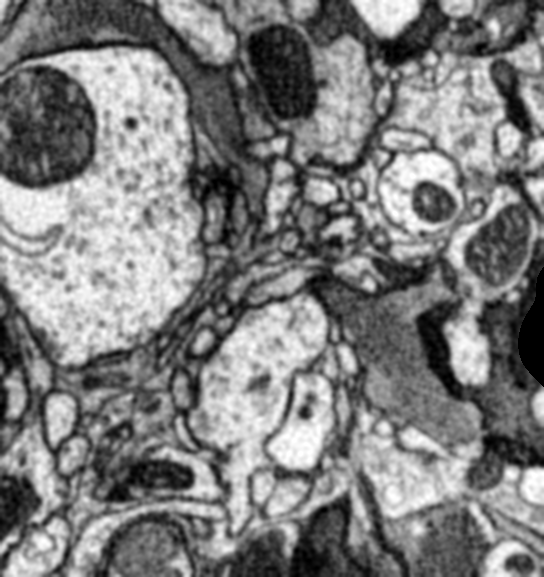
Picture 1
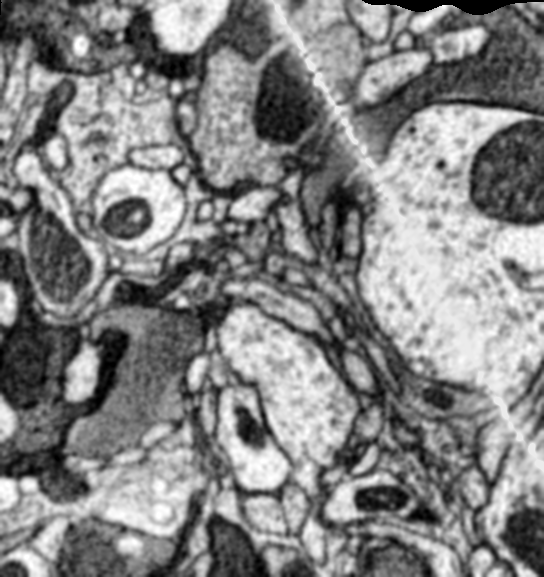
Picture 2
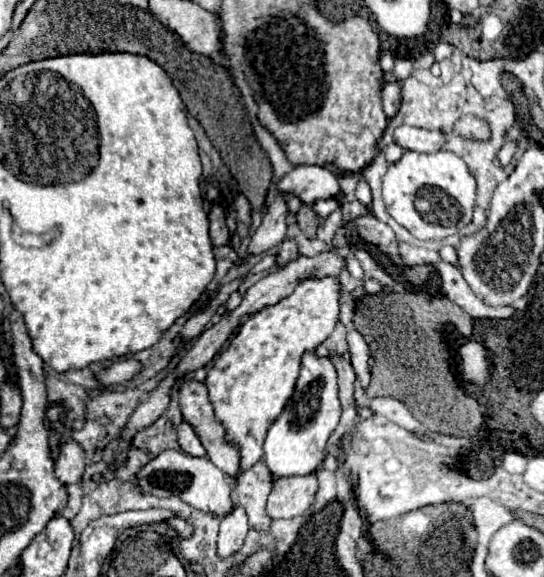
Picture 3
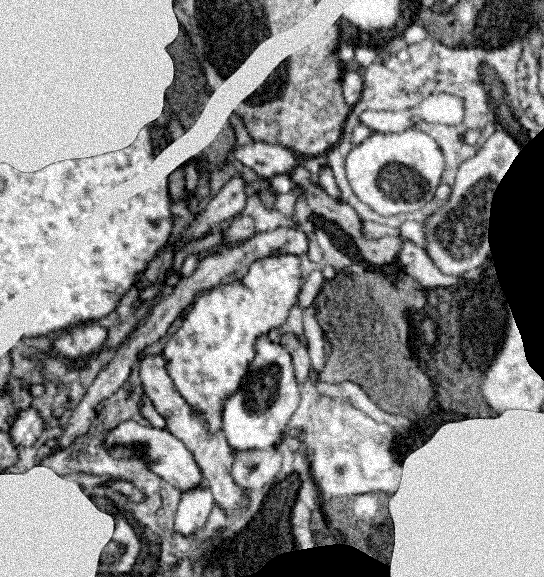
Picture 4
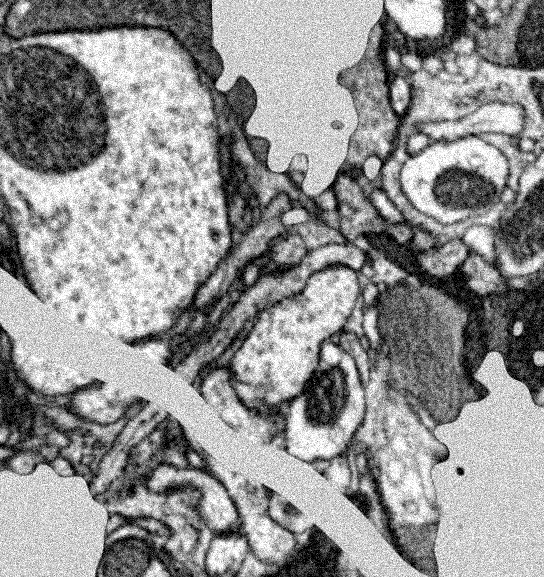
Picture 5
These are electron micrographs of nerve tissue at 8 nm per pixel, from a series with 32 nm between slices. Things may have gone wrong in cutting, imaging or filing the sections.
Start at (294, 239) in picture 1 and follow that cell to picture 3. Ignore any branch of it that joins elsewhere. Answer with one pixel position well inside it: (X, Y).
(289, 250)

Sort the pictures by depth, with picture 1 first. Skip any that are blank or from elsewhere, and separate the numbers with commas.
1, 2, 3, 4, 5

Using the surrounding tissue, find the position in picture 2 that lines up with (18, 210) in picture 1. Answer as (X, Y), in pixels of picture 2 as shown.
(543, 246)

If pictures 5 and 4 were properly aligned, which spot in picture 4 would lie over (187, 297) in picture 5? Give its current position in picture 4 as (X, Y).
(124, 282)

